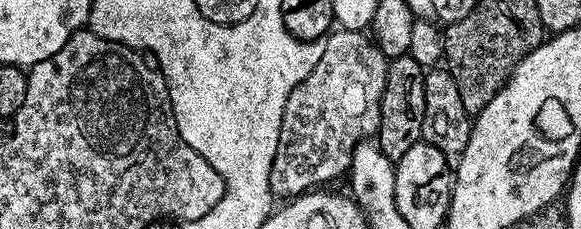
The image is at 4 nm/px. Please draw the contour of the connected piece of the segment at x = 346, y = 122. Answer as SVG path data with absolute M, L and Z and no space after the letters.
M343 28L331 31L325 37L323 57L312 68L312 73L292 90L285 103L284 118L281 119L280 141L277 142L276 157L267 172L267 189L280 200L291 200L311 191L349 171L352 154L360 141L371 139L378 130L380 118L379 102L383 98L384 82L387 80L388 58L377 43L363 31L348 31Z

